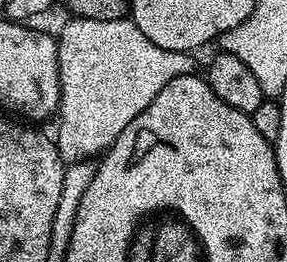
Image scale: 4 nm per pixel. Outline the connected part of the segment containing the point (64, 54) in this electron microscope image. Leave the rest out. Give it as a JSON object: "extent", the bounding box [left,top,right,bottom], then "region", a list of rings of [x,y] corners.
{"extent":[55,17,196,163],"region":[[[73,17],[59,32],[57,50],[61,103],[59,116],[56,118],[55,140],[59,155],[67,163],[100,158],[115,143],[127,123],[137,118],[167,83],[175,78],[188,76],[196,70],[195,57],[192,54],[156,46],[131,19],[104,21]]]}

